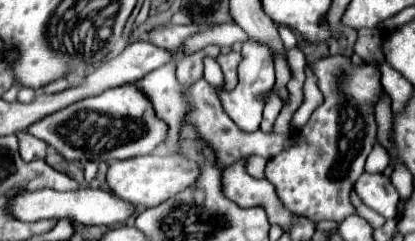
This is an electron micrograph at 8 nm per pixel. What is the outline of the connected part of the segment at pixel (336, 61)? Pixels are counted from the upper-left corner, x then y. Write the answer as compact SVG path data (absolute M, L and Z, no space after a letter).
M346 55L322 57L308 63L308 67L316 75L324 101L316 107L310 121L296 131L298 143L268 161L266 179L274 185L288 211L298 211L298 215L314 222L330 219L342 223L346 217L356 215L350 193L356 179L364 173L366 157L376 145L374 107L382 91L380 71L370 63L354 65Z

